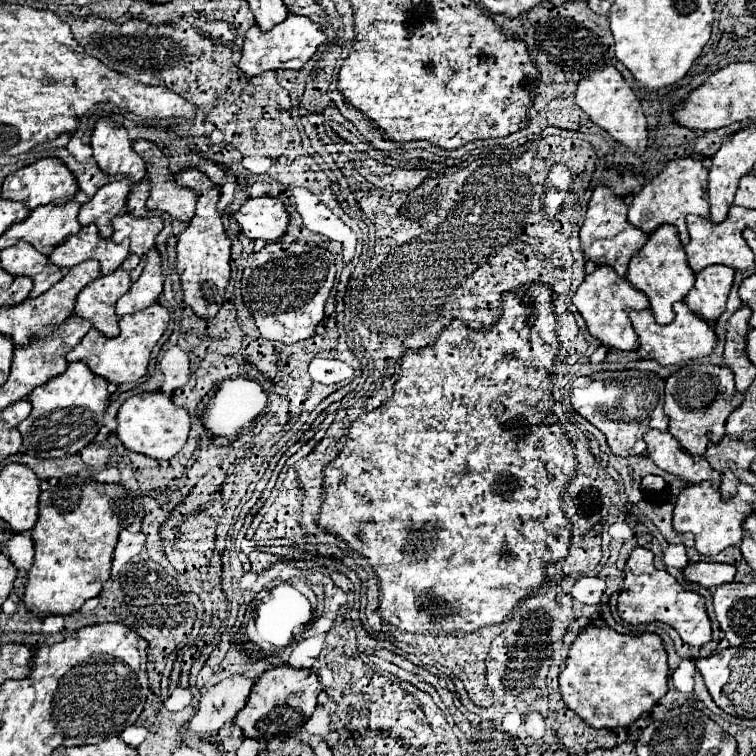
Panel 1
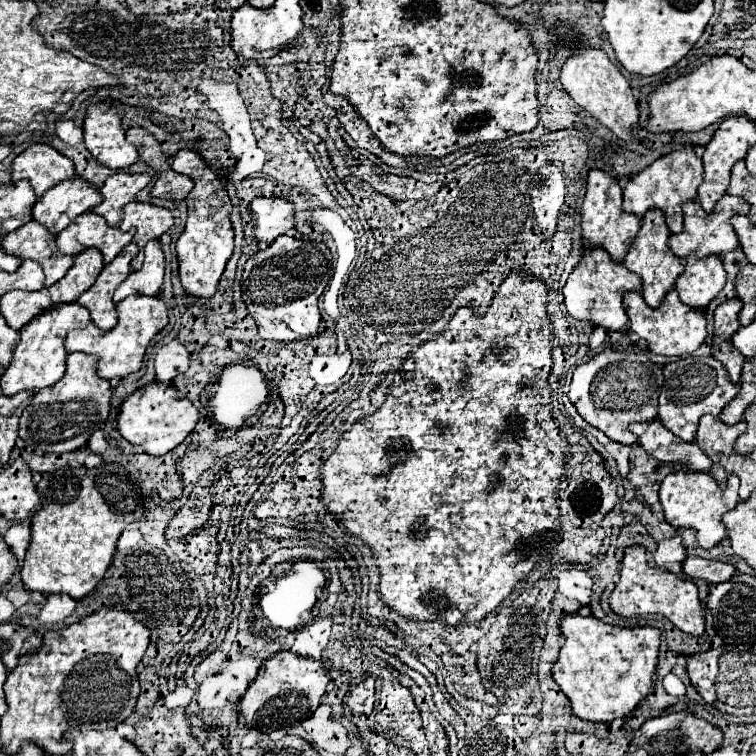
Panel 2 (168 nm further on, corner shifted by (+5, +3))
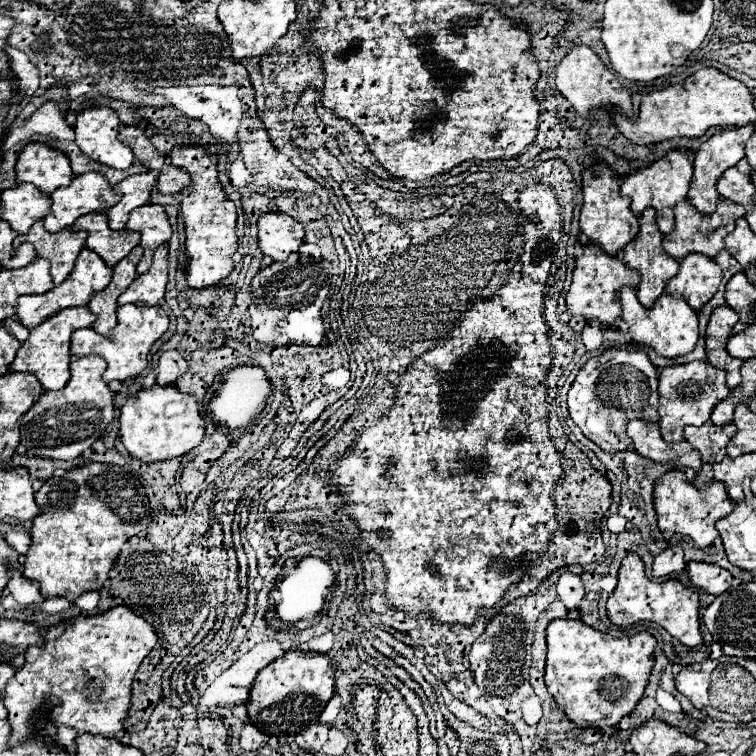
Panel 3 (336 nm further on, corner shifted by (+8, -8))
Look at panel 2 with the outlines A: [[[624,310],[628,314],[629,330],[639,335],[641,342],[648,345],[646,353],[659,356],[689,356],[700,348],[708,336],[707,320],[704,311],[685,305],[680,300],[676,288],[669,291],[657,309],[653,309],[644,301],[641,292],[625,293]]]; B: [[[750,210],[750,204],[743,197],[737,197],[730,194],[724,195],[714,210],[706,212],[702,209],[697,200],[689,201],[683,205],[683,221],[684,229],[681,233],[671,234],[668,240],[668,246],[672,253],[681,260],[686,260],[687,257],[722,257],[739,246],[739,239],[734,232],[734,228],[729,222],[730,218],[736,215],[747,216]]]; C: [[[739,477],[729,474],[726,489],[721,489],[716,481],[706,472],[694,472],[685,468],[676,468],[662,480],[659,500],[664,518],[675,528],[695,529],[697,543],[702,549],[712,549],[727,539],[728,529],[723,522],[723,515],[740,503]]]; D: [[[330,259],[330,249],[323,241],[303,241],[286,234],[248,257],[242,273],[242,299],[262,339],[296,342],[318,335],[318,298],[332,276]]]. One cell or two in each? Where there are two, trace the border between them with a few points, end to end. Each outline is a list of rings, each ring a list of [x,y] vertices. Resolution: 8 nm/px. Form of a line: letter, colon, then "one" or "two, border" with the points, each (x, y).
A: one
B: one
C: one
D: one

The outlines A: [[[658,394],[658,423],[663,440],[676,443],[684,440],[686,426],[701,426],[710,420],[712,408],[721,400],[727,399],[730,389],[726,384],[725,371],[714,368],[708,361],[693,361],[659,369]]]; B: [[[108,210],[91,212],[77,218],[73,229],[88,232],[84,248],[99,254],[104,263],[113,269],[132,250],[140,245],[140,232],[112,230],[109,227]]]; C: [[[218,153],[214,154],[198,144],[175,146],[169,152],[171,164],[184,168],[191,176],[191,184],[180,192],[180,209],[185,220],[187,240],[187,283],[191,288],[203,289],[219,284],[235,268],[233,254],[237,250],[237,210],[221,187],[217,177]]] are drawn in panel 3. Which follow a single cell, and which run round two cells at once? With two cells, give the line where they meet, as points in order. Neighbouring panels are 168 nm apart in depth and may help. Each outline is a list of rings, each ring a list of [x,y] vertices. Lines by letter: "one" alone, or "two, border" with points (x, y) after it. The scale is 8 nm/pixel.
A: one
B: one
C: one

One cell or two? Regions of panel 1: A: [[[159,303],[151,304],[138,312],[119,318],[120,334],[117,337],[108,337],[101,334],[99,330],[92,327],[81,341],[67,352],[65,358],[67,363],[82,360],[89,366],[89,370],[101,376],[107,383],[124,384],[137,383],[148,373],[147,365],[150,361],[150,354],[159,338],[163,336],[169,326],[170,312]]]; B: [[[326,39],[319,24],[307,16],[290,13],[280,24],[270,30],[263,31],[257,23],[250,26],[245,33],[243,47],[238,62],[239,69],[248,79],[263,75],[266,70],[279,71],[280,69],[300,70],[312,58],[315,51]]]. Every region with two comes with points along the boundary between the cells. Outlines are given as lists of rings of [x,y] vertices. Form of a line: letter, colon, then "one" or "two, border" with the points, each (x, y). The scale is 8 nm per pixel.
A: one
B: one

